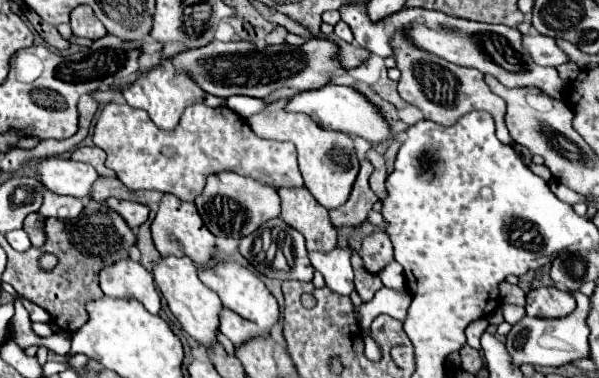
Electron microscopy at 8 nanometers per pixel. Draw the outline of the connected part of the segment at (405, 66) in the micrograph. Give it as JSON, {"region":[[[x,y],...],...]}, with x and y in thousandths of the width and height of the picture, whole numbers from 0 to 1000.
{"region":[[[659,93],[656,124],[659,124],[663,177],[669,183],[666,251],[679,272],[686,272],[696,288],[703,288],[710,315],[726,320],[726,325],[733,325],[740,336],[753,336],[773,304],[780,304],[786,294],[813,294],[826,315],[830,368],[840,373],[840,378],[856,378],[856,368],[850,362],[850,347],[843,336],[843,320],[840,320],[843,272],[840,272],[836,257],[820,246],[820,235],[813,230],[806,198],[796,183],[753,172],[750,161],[743,161],[743,156],[736,156],[730,146],[720,146],[713,135],[703,135],[703,130],[689,124],[673,93]]]}

